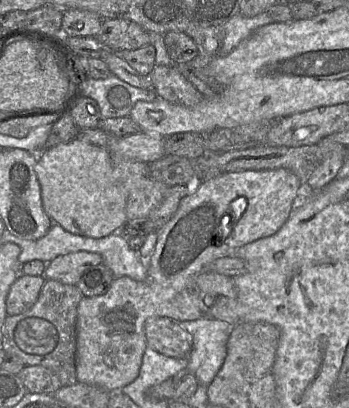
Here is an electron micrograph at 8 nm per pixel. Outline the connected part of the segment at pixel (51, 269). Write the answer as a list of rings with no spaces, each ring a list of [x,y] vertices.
[[[79,251],[60,255],[50,261],[44,270],[46,280],[56,280],[63,284],[77,285],[83,273],[92,266],[103,263],[103,258],[95,252]]]

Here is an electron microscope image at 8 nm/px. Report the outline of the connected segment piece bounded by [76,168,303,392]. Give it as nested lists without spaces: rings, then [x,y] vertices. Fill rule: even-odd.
[[[280,168],[271,170],[245,170],[220,174],[212,179],[194,182],[191,191],[181,199],[178,209],[170,220],[159,230],[158,240],[154,252],[147,263],[148,274],[144,281],[136,281],[128,276],[116,277],[106,293],[94,297],[83,297],[78,304],[76,321],[76,375],[78,382],[95,385],[106,389],[109,392],[120,392],[121,389],[133,382],[139,375],[144,352],[147,348],[145,335],[145,322],[150,317],[170,317],[179,321],[192,321],[208,316],[209,308],[215,302],[215,297],[204,294],[197,288],[194,278],[216,259],[229,256],[240,247],[254,242],[258,239],[271,236],[277,232],[287,221],[293,209],[296,207],[296,198],[302,193],[302,183],[292,172]]]

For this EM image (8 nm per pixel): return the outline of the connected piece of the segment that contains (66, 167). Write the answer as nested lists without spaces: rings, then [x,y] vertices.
[[[75,137],[69,142],[44,148],[37,155],[34,169],[45,212],[66,231],[102,238],[119,232],[127,222],[126,187],[121,182],[121,170],[113,165],[109,149]]]

